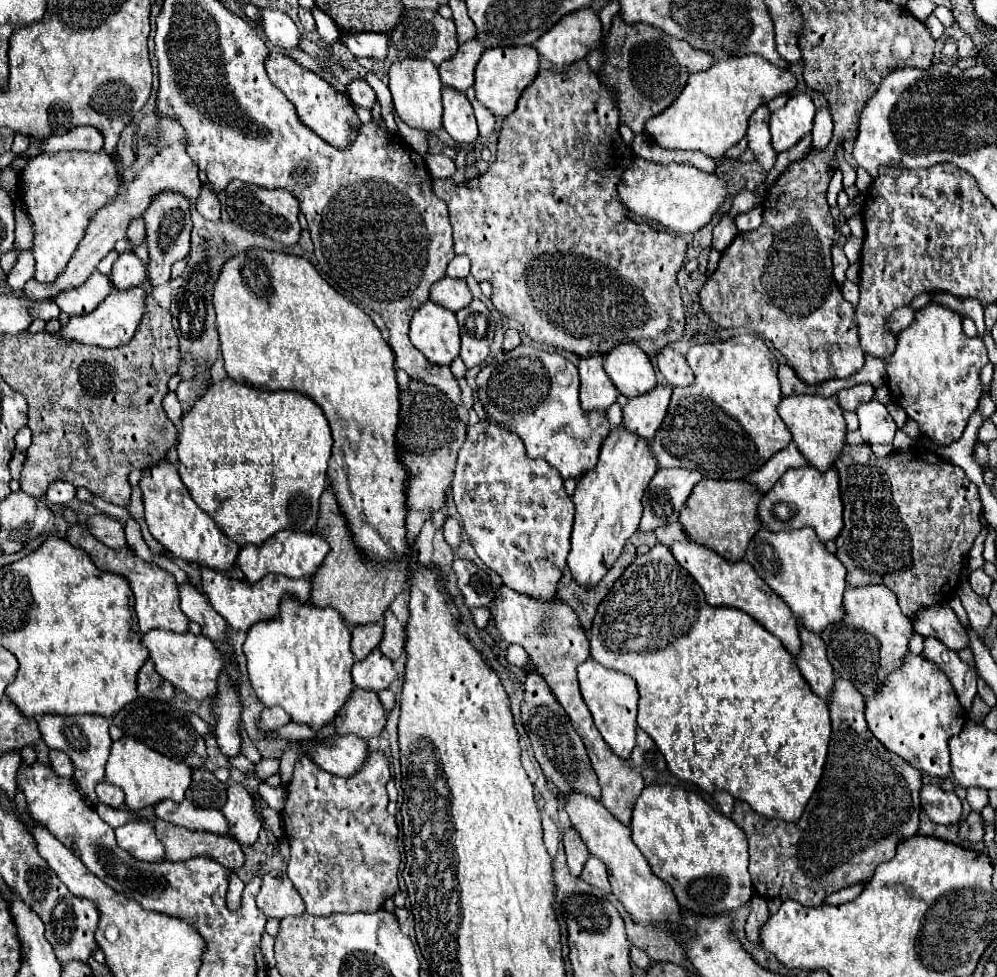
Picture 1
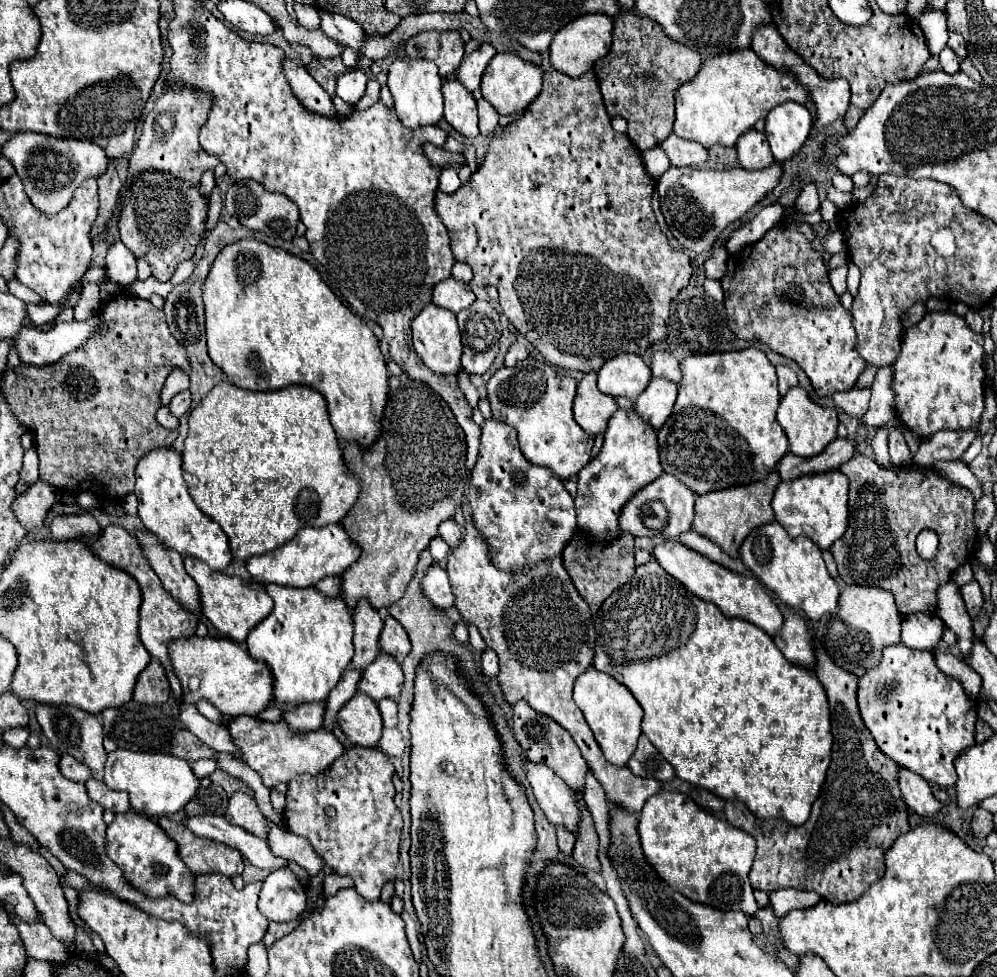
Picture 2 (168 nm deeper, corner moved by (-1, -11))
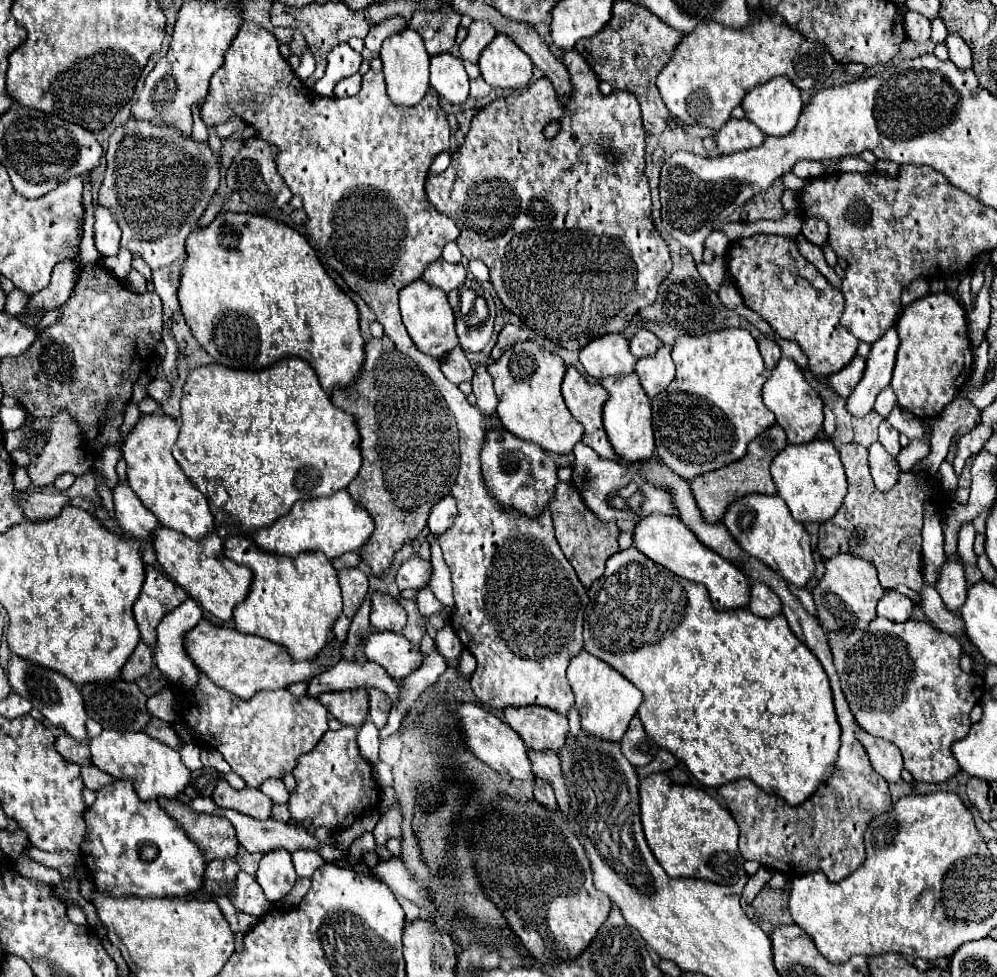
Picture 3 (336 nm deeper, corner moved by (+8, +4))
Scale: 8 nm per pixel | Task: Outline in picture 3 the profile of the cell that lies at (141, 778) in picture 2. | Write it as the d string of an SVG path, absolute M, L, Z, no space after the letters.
M109 729L103 731L99 737L91 739L89 749L95 767L113 775L115 779L131 777L135 783L135 791L143 801L159 797L177 797L187 787L191 777L191 771L183 765L179 751L171 749L169 745L157 739L151 739L145 733L135 733L135 731L119 733L115 729Z

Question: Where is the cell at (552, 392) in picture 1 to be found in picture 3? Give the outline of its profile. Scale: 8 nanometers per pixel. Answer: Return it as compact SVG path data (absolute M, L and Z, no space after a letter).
M523 341L507 349L501 359L489 365L489 373L499 397L497 415L507 431L523 441L537 443L545 451L567 455L573 445L581 441L583 427L573 419L565 407L561 395L561 381L565 375L565 363L557 353L551 353L535 341Z

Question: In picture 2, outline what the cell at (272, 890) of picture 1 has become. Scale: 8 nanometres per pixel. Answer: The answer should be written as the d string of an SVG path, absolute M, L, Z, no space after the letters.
M274 870L264 880L258 910L272 922L300 920L306 910L306 896L292 870Z

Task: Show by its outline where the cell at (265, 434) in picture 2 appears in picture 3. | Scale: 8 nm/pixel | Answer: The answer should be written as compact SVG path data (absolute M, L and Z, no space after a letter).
M287 357L261 371L239 371L211 363L187 377L181 399L181 433L173 445L173 457L208 499L219 529L253 533L287 515L295 501L327 497L345 489L361 467L359 441L355 417L331 403L305 359Z

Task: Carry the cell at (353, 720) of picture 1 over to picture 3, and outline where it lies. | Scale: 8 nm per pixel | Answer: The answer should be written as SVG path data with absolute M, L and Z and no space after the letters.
M349 689L335 693L321 693L317 699L343 725L359 727L369 715L369 697L365 689Z

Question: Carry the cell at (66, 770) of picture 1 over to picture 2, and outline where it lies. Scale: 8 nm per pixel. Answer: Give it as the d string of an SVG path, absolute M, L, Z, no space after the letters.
M68 754L60 758L60 772L64 778L72 782L86 782L88 778L92 778L92 772L86 768L86 764L78 762L74 756L68 756Z

